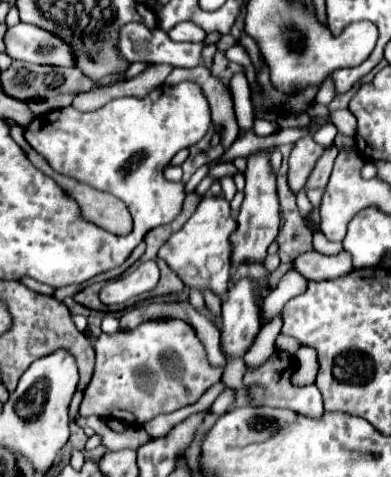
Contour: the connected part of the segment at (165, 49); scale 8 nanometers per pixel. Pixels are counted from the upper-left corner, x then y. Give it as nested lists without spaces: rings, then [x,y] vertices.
[[[129,22],[119,28],[119,52],[127,62],[145,62],[145,64],[171,64],[181,68],[193,68],[201,64],[201,48],[210,43],[216,43],[221,34],[213,32],[205,36],[205,42],[189,44],[189,42],[173,42],[161,28],[147,28],[143,22]]]

